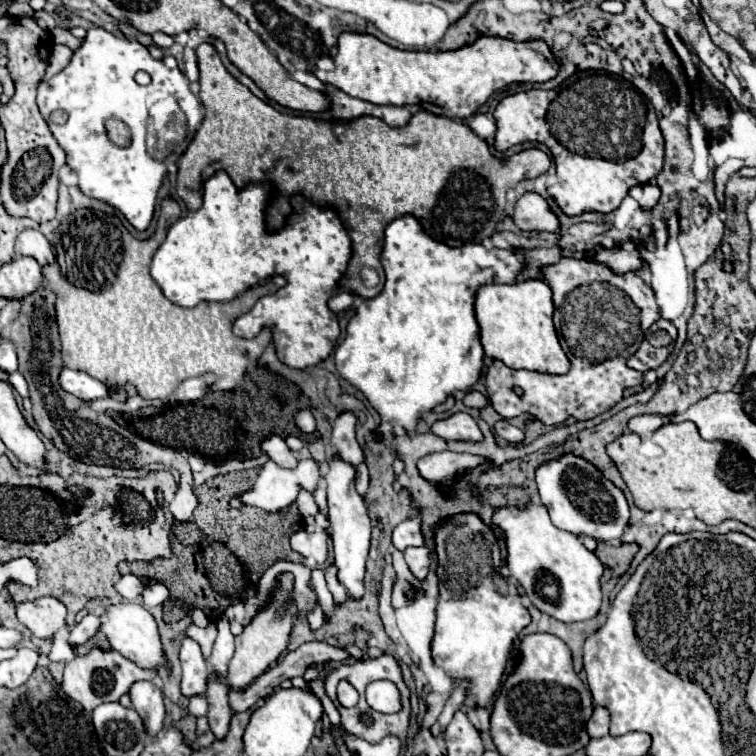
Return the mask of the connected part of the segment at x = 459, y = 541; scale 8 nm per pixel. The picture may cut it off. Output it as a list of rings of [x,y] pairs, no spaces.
[[[464,512],[440,520],[434,530],[436,556],[438,556],[438,608],[436,608],[436,634],[432,640],[432,660],[452,680],[468,680],[468,696],[478,708],[490,706],[510,648],[524,626],[530,624],[530,614],[522,606],[516,586],[498,576],[502,568],[500,544],[490,526],[476,514]]]

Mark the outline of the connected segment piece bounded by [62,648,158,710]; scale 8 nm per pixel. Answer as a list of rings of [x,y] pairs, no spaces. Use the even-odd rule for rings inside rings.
[[[100,648],[90,650],[86,656],[76,656],[72,662],[64,668],[64,680],[62,690],[72,700],[80,702],[84,710],[94,710],[98,704],[104,702],[118,702],[120,696],[130,692],[130,686],[138,680],[154,680],[158,676],[156,670],[144,670],[138,668],[134,662],[124,658],[120,652],[104,652]]]

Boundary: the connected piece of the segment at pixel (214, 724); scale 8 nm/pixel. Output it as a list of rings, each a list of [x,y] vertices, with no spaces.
[[[210,676],[206,698],[208,698],[210,730],[214,732],[216,740],[222,740],[230,730],[230,718],[232,718],[228,704],[228,686],[224,684],[224,680],[214,680],[214,676]]]

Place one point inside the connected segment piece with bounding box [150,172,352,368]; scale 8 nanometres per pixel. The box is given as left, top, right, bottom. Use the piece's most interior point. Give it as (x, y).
(216, 252)

